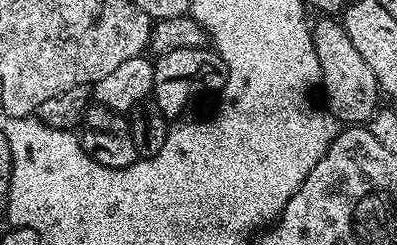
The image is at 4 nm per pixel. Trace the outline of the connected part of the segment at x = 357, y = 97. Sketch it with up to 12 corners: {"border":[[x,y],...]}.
{"border":[[337,20],[314,25],[325,108],[343,126],[380,108],[372,67]]}

